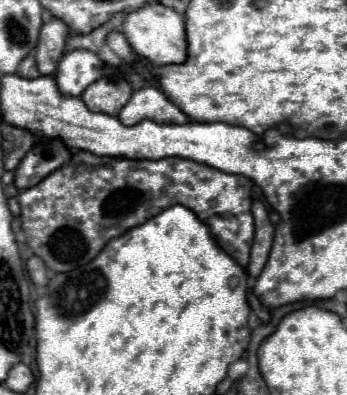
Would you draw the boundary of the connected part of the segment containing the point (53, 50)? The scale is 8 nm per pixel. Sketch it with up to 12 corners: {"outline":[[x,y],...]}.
{"outline":[[60,18],[42,26],[34,48],[40,74],[54,74],[70,28]]}

